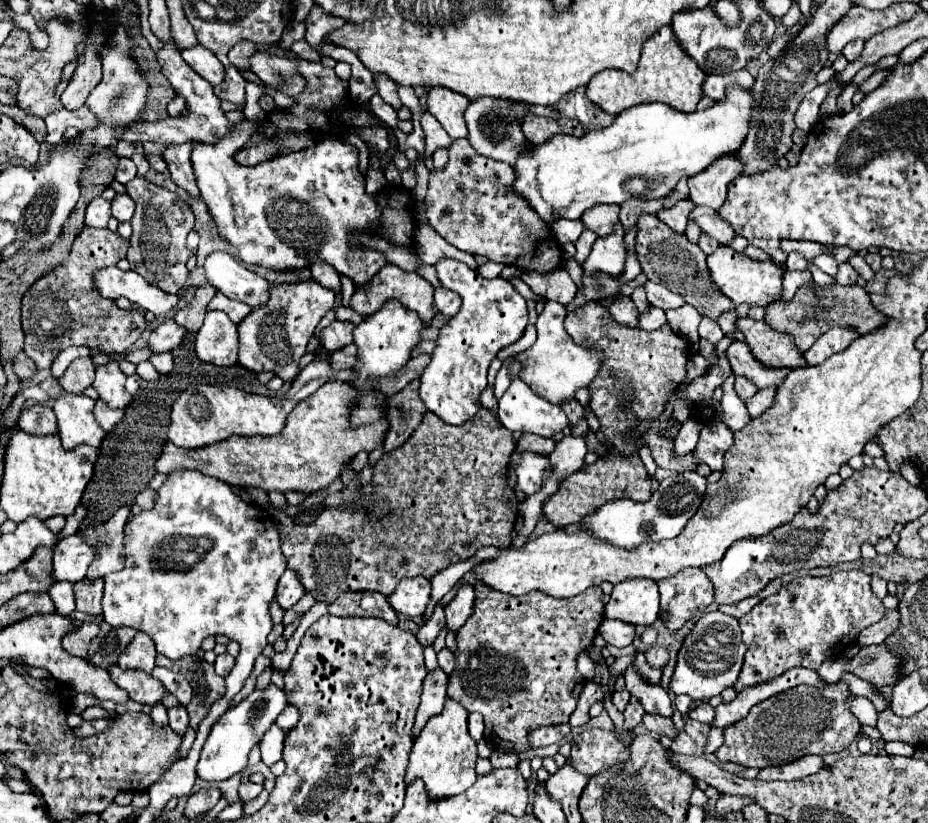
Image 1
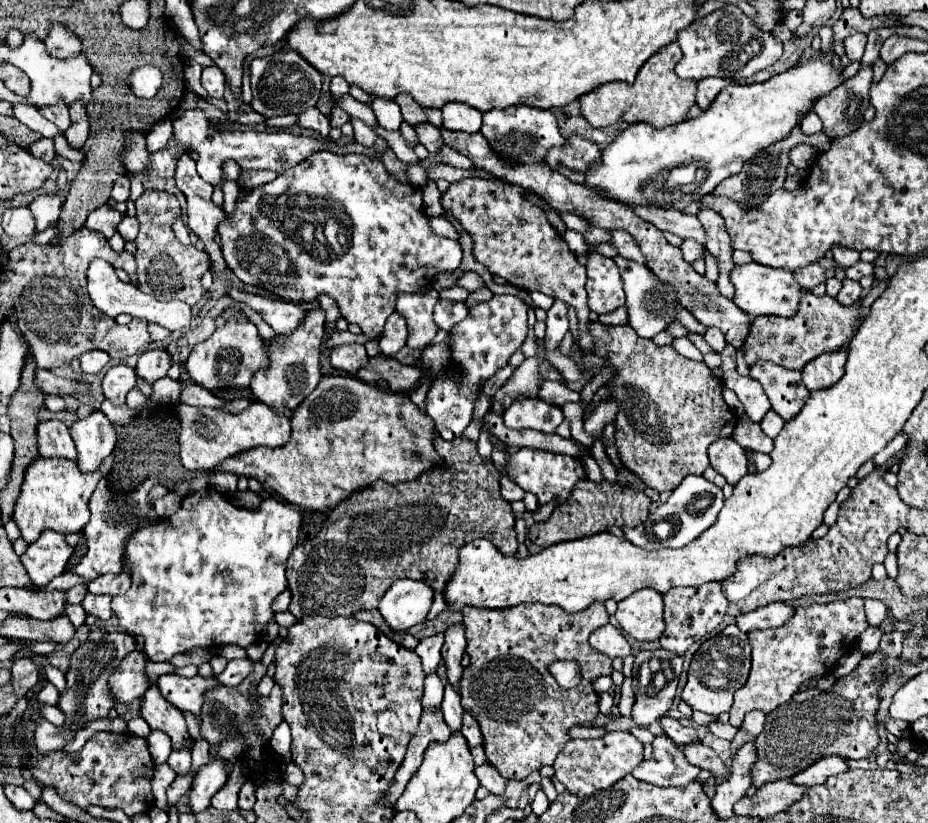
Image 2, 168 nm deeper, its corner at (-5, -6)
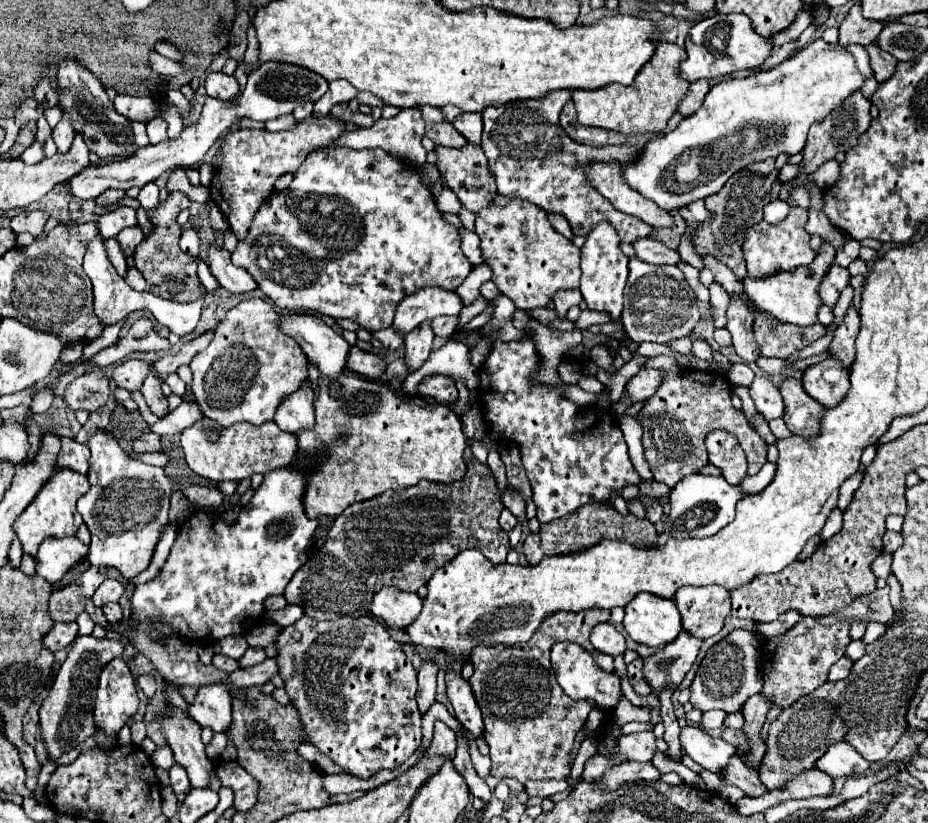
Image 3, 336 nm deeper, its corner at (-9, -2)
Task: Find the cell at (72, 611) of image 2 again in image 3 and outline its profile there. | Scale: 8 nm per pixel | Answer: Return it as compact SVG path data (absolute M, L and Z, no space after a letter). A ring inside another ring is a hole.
M81 613L77 617L77 625L79 625L79 635L91 635L91 631L95 627L95 621L87 613Z

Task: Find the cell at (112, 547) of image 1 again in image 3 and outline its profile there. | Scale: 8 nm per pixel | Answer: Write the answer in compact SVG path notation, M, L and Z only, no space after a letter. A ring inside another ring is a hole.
M107 579L105 583L101 583L101 587L97 587L95 595L93 595L93 603L97 607L109 603L109 601L119 601L123 595L123 583L121 579Z

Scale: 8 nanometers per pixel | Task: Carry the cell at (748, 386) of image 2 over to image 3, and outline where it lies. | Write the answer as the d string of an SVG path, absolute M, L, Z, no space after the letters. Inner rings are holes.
M757 375L749 387L751 399L757 407L757 411L767 419L777 419L783 417L783 399L779 395L779 389L773 385L773 381L769 377Z

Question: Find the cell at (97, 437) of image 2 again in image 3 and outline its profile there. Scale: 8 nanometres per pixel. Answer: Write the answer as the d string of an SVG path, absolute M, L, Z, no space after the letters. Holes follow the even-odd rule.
M97 429L87 445L91 449L87 471L91 489L77 501L77 509L91 531L87 559L91 565L115 567L125 579L133 579L149 567L159 531L169 521L169 497L175 487L161 467L131 459L117 437L105 429Z

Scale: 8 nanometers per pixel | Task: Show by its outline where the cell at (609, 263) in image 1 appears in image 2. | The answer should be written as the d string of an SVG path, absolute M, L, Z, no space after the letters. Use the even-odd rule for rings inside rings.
M621 255L615 257L615 263L617 263L619 271L621 271L623 285L625 285L627 323L643 339L651 339L657 333L667 331L669 325L677 321L677 311L681 309L681 303L679 303L675 291L669 285L665 285L665 281L661 281L657 275L653 275L647 265L641 265L641 263L631 261L631 259L623 259Z

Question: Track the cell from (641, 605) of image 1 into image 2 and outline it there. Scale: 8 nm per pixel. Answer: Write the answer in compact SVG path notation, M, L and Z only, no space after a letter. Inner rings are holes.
M641 589L619 603L615 619L621 625L623 633L635 641L655 641L665 631L663 597L657 595L657 591Z

